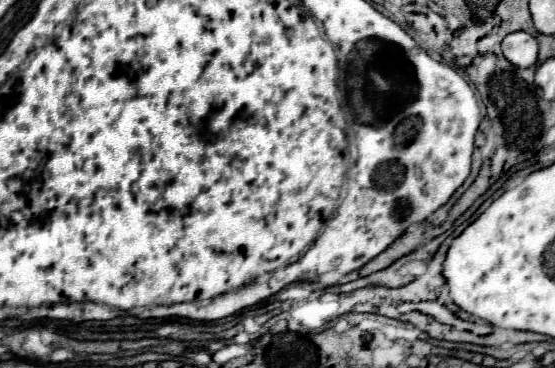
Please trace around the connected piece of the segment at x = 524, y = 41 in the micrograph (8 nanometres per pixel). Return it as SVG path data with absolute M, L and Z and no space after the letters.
M513 32L505 36L501 48L505 58L517 68L531 68L537 64L539 46L537 40L527 32Z

